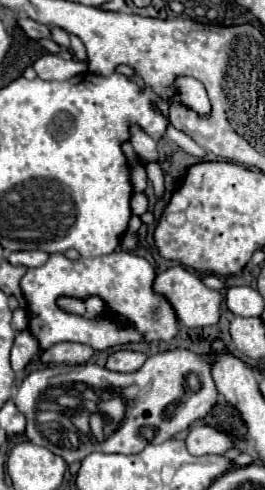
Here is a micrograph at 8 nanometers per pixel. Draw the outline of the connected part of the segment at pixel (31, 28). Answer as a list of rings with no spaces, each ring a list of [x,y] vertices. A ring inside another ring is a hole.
[[[21,18],[19,24],[21,24],[21,28],[25,30],[25,34],[27,34],[29,38],[33,38],[33,40],[49,38],[49,34],[51,34],[47,26],[41,26],[41,24],[37,24],[35,20],[31,20],[31,18]]]

